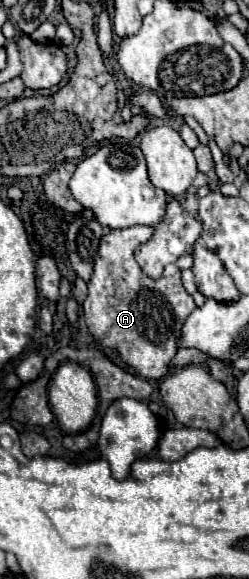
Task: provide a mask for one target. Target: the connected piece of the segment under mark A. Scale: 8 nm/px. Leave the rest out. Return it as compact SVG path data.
M134 225L128 229L112 229L108 235L102 237L98 257L94 261L94 273L88 281L88 295L82 303L82 309L84 309L86 325L94 335L94 339L98 339L106 347L116 349L122 361L134 367L142 377L160 379L172 367L172 359L178 351L178 337L182 331L182 323L196 309L196 305L194 299L182 287L180 269L172 269L170 279L150 279L146 273L142 273L142 269L134 259L134 247L142 245L142 241L148 241L150 237L152 237L152 227L144 227L144 225Z

